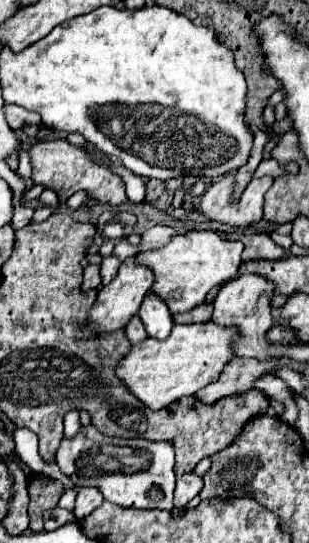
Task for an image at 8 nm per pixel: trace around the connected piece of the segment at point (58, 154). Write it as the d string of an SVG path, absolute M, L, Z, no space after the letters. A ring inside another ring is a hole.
M34 140L30 150L30 164L32 164L32 182L44 188L50 188L58 194L60 204L64 204L74 192L88 192L94 200L118 206L126 202L126 190L120 176L110 172L110 168L100 166L90 160L90 156L82 150L72 146L68 140Z

